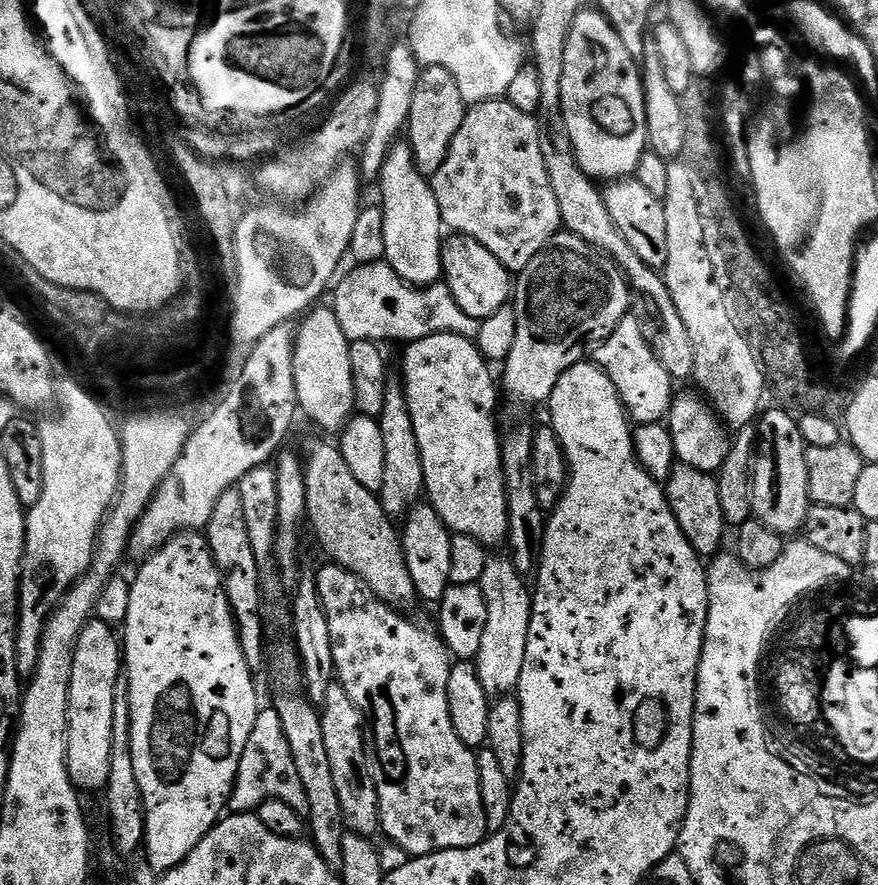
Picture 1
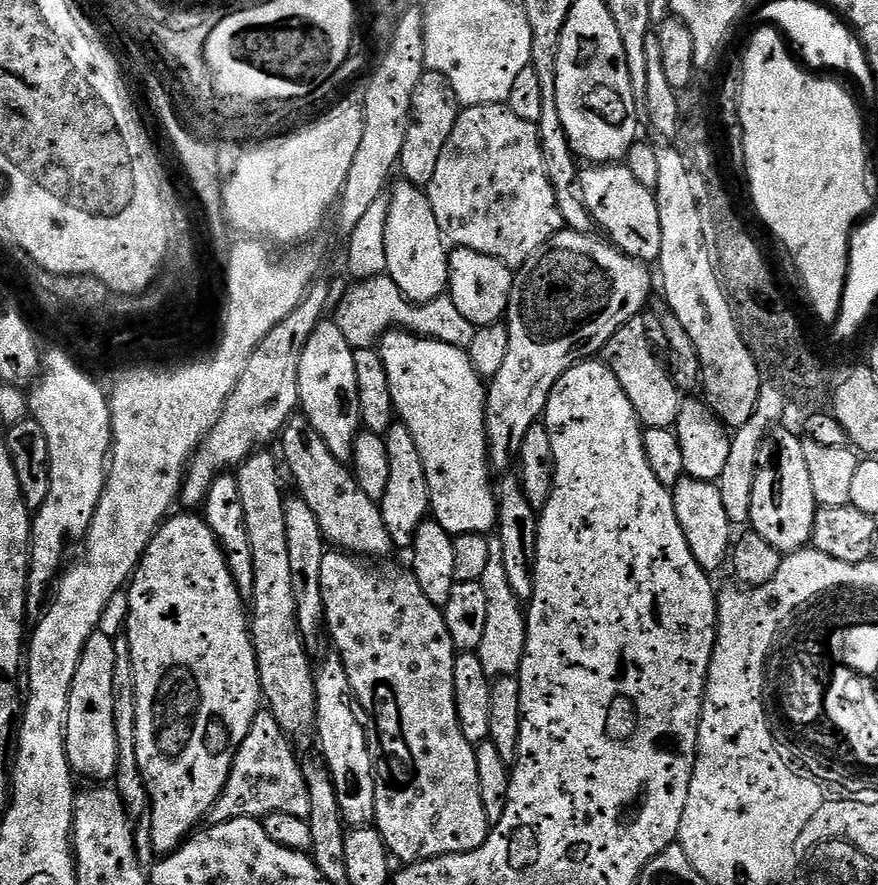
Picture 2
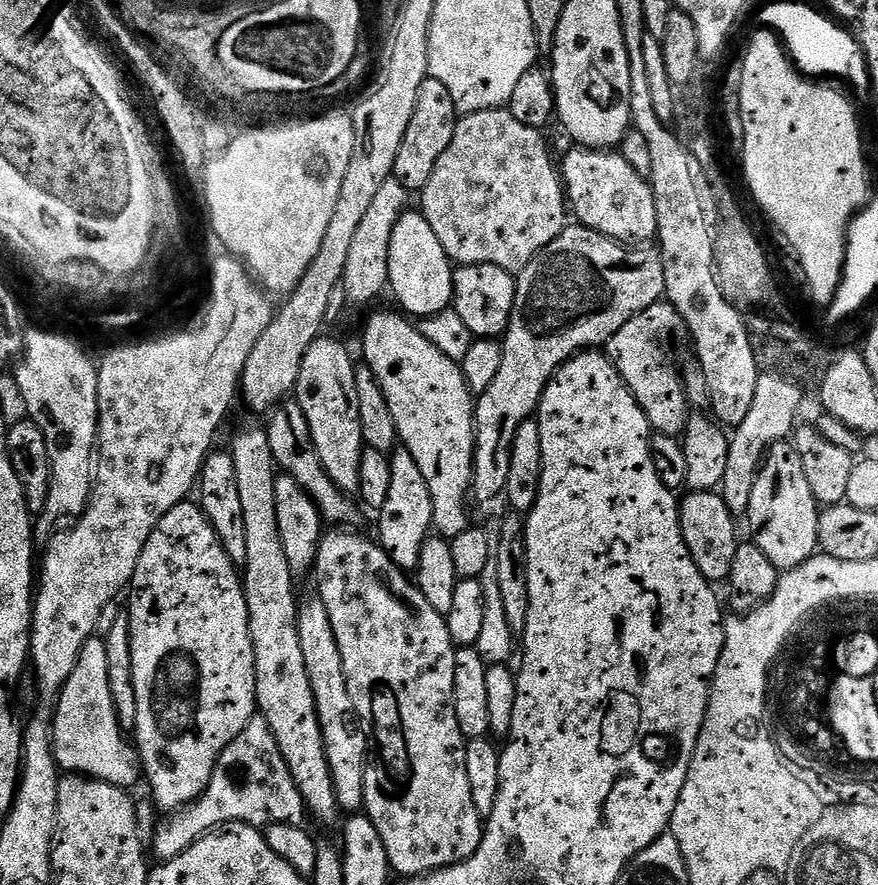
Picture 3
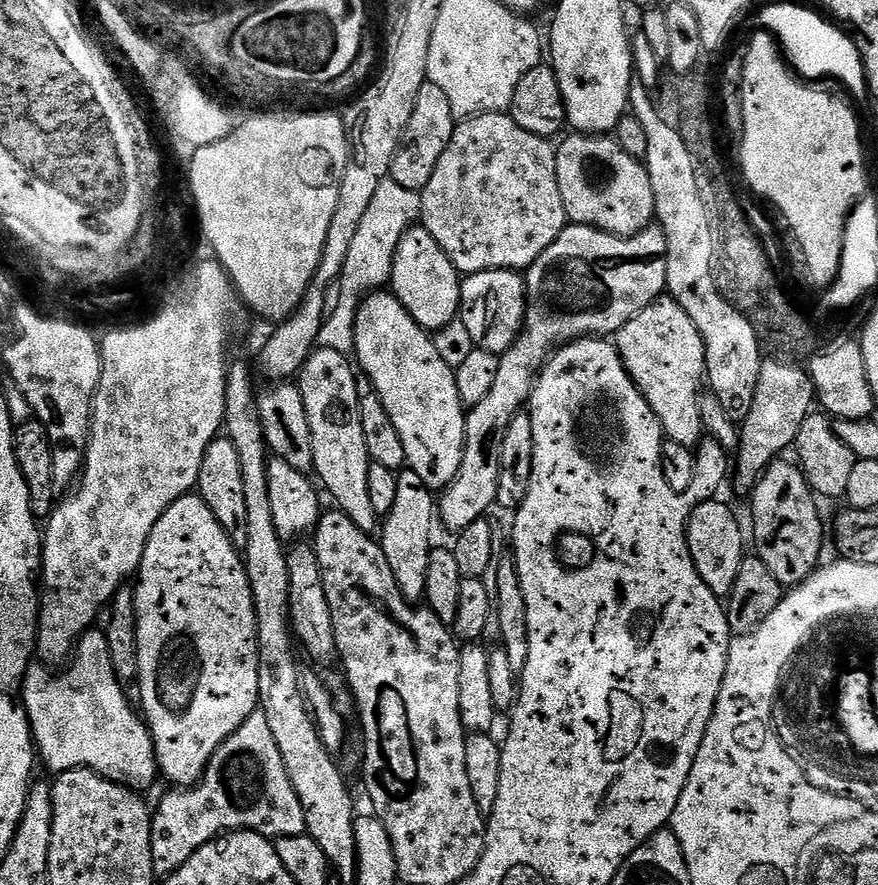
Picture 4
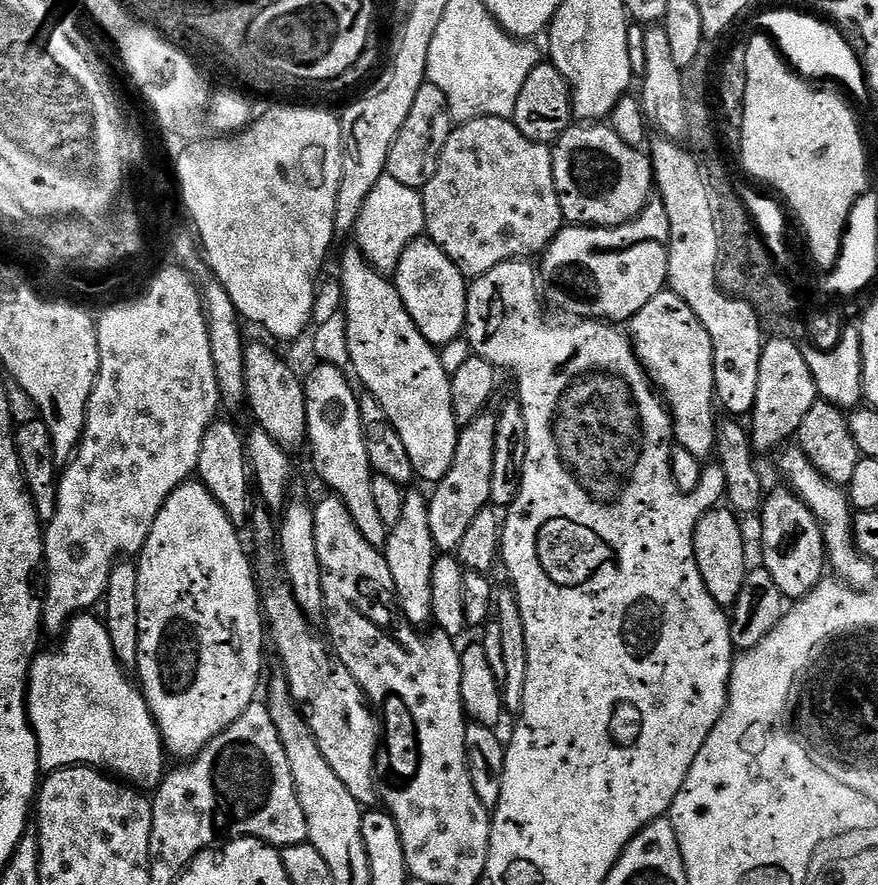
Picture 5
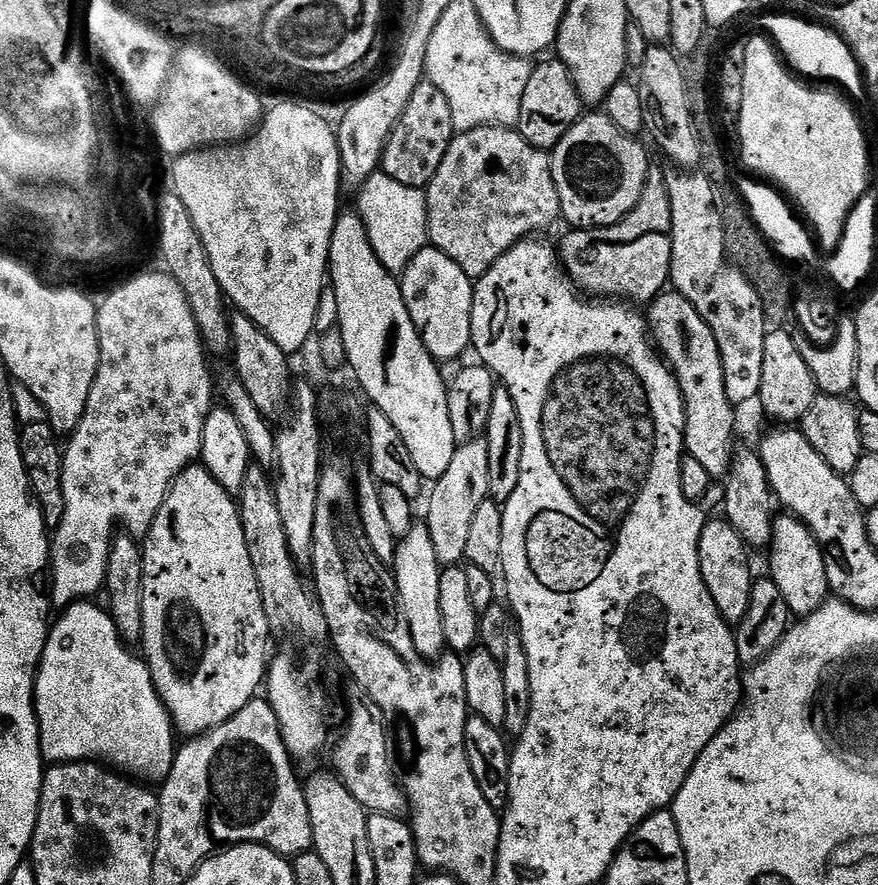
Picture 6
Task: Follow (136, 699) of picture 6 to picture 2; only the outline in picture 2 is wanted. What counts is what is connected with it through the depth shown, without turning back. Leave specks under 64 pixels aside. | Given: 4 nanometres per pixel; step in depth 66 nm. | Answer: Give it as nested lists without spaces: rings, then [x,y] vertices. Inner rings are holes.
[[[104,630],[93,632],[86,642],[86,650],[82,650],[78,674],[74,674],[70,690],[64,741],[73,773],[81,772],[92,782],[108,782],[115,777],[118,752],[114,738],[114,639]]]

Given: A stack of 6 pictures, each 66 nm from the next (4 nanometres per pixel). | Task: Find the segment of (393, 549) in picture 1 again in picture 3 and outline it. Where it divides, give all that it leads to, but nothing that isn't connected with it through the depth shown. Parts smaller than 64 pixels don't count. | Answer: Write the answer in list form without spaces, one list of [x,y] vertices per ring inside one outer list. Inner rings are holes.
[[[295,402],[277,404],[267,417],[266,427],[270,438],[270,450],[274,450],[277,469],[283,475],[294,478],[298,482],[298,486],[302,486],[302,490],[306,490],[306,494],[310,494],[310,498],[318,506],[321,516],[329,525],[356,526],[360,520],[361,509],[349,493],[343,492],[332,481],[330,474],[322,466],[322,458],[318,458],[310,434],[310,422],[306,422],[306,414],[302,414],[302,406]]]

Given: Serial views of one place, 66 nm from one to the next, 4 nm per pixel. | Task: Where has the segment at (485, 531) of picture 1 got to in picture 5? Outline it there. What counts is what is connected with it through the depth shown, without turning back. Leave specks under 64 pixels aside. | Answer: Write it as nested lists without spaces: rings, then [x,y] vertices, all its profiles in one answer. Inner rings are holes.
[[[349,246],[341,254],[338,279],[340,287],[344,289],[342,314],[346,318],[346,338],[350,342],[351,371],[354,376],[356,372],[355,379],[364,383],[363,391],[378,398],[378,406],[382,406],[382,410],[386,410],[386,418],[394,422],[402,442],[406,445],[406,451],[410,454],[416,476],[429,482],[440,480],[454,462],[454,450],[458,446],[461,425],[454,418],[450,394],[452,382],[448,372],[442,370],[439,351],[420,333],[414,318],[410,318],[395,283],[389,277],[380,275],[359,248]]]

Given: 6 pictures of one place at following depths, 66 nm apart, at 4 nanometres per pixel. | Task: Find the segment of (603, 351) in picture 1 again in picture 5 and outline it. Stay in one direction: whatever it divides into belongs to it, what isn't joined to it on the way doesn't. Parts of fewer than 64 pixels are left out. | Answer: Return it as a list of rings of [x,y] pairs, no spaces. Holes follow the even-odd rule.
[[[671,290],[654,294],[638,314],[627,321],[626,332],[632,348],[644,367],[648,379],[658,389],[667,409],[672,413],[672,435],[681,448],[690,450],[694,458],[707,461],[716,451],[717,419],[712,414],[716,400],[714,378],[714,346],[706,326],[698,322],[698,314]]]

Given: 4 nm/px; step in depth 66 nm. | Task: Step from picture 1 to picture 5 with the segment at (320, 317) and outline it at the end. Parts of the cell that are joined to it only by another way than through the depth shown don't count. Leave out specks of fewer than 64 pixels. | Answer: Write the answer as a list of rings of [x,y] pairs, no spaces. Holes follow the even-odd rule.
[[[317,363],[315,367],[304,380],[308,444],[310,452],[312,448],[312,464],[316,467],[321,482],[328,487],[327,491],[337,496],[346,506],[346,510],[350,510],[350,518],[354,518],[358,534],[362,534],[362,538],[366,538],[370,546],[383,549],[390,529],[386,522],[382,522],[378,506],[374,502],[374,473],[370,466],[370,454],[366,454],[357,389],[352,389],[353,381],[345,369],[322,363]]]

